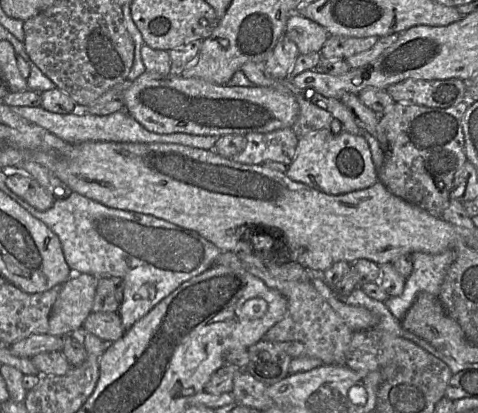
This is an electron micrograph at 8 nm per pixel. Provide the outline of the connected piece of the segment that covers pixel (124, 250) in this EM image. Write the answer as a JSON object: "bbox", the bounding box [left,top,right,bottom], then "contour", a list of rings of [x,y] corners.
{"bbox":[16,192,223,330],"contour":[[[72,192],[65,199],[55,200],[53,206],[46,211],[35,209],[18,196],[16,202],[58,236],[65,260],[73,273],[87,273],[97,278],[114,276],[123,279],[124,294],[117,313],[126,330],[182,283],[212,268],[216,258],[223,253],[215,244],[195,231],[152,215],[110,208],[76,192]]]}

